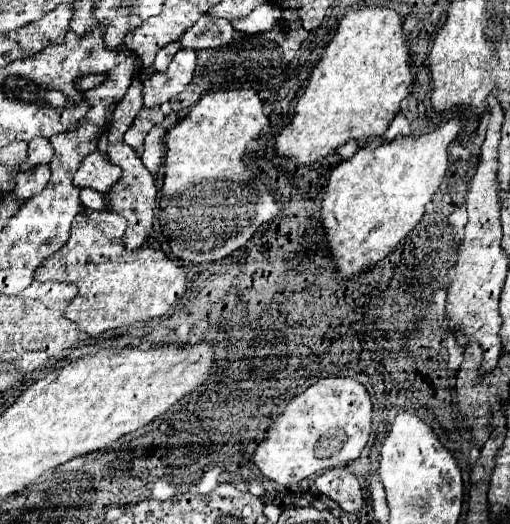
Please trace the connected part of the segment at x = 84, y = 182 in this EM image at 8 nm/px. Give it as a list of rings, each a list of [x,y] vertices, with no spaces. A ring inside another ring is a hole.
[[[99,150],[91,152],[79,166],[73,176],[73,184],[79,188],[93,188],[101,194],[107,194],[115,182],[121,178],[121,168],[111,164]]]

